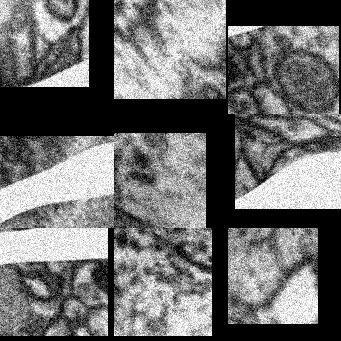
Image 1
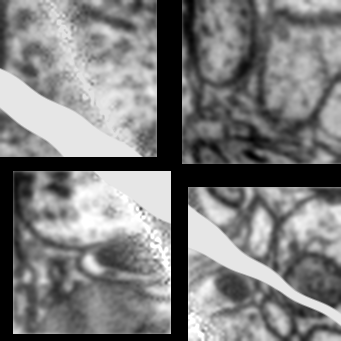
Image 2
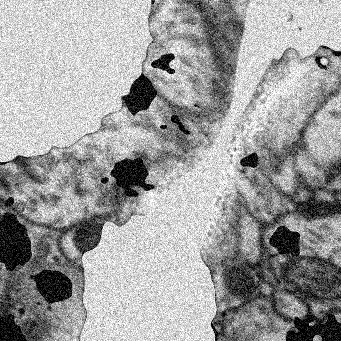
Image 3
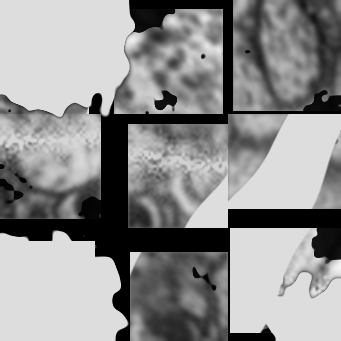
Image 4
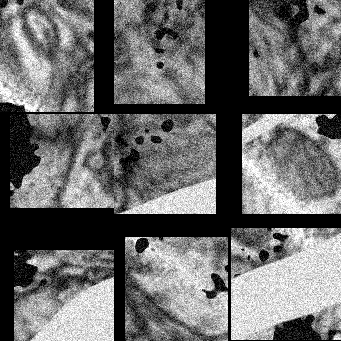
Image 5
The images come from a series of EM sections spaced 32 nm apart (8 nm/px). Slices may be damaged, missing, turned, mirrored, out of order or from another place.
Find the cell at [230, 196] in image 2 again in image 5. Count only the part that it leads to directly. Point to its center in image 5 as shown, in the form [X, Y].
[40, 29]

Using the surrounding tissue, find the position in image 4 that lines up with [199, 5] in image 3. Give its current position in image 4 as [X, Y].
[313, 16]

